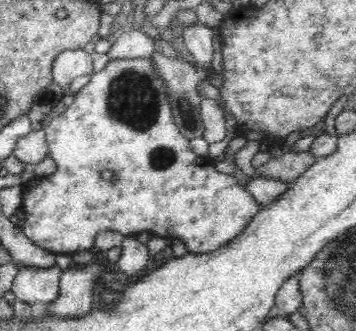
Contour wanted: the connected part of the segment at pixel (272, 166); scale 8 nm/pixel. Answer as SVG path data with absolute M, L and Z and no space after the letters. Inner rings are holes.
M310 150L303 152L290 151L278 158L270 159L256 167L256 170L263 178L293 182L299 175L303 175L317 159Z

